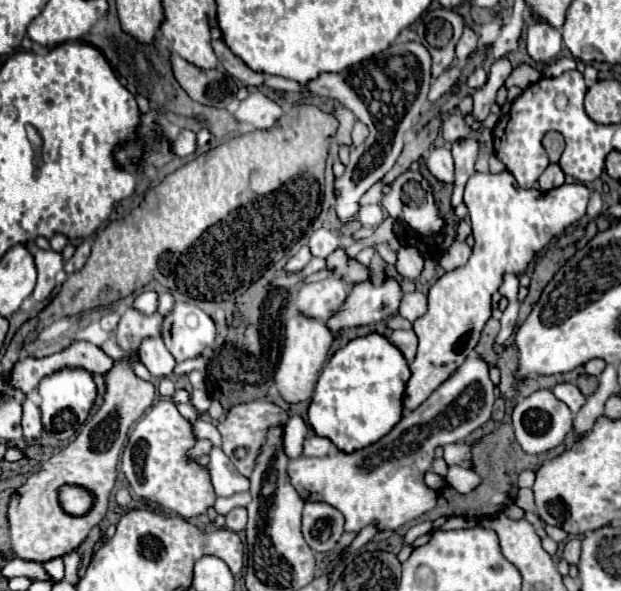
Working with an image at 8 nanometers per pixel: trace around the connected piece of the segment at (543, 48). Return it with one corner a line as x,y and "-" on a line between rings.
528,16
528,54
534,62
550,64
562,50
562,36
558,30
552,30
546,22

